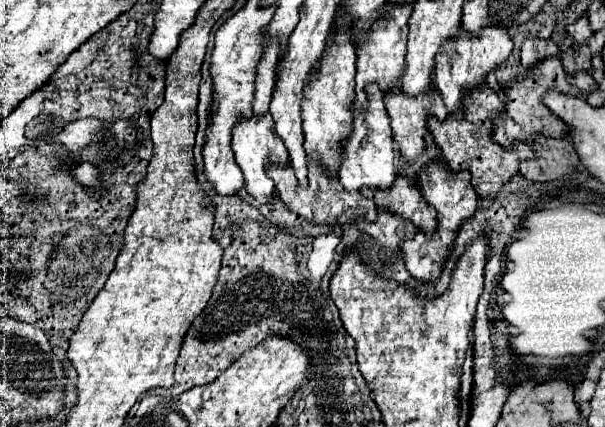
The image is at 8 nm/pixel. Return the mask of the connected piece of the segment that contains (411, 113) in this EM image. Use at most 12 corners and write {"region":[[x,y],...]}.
{"region":[[385,94],[393,140],[413,162],[425,152],[427,118],[447,118],[441,94]]}

